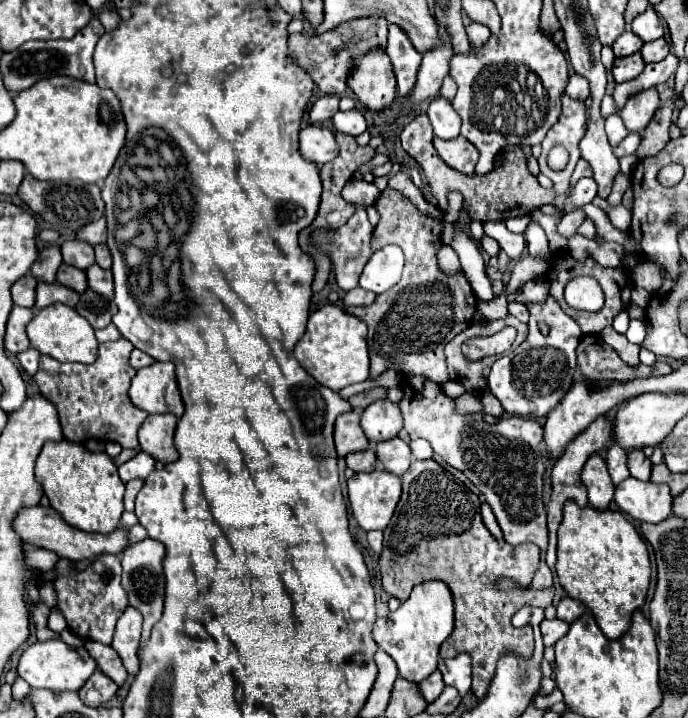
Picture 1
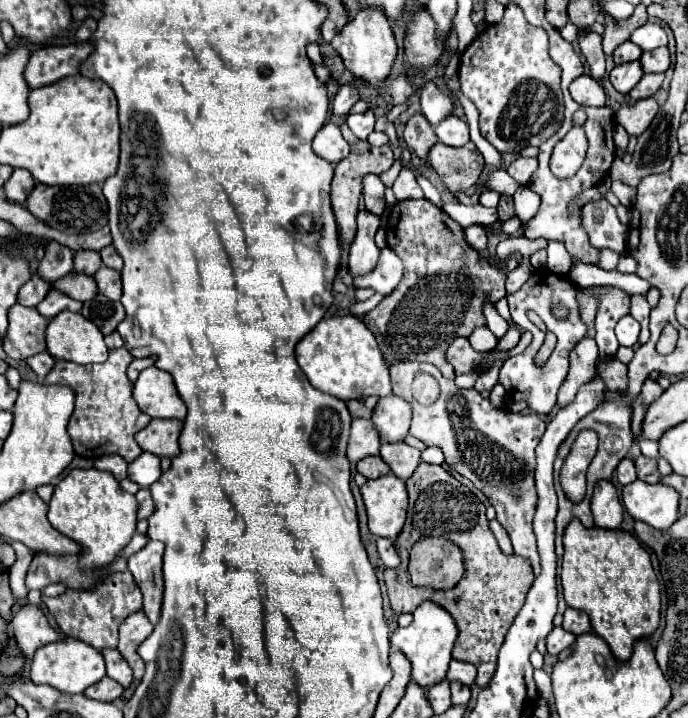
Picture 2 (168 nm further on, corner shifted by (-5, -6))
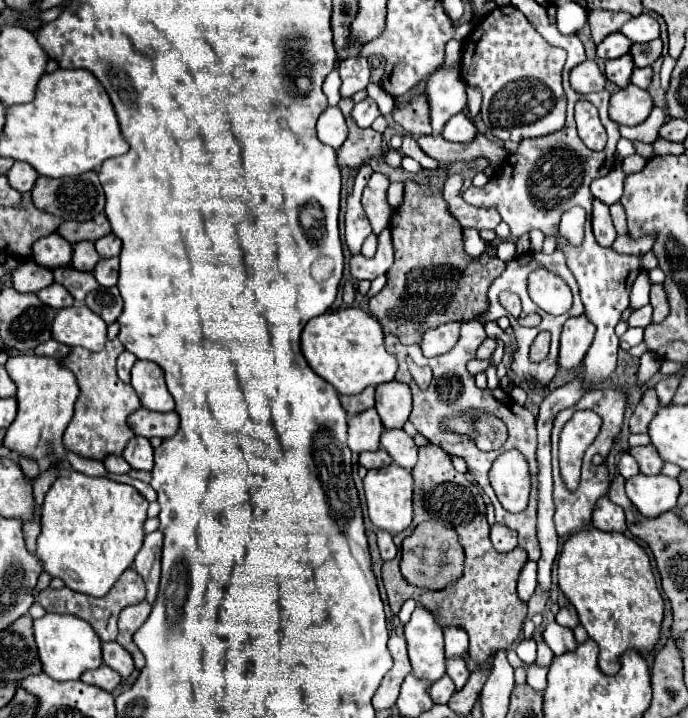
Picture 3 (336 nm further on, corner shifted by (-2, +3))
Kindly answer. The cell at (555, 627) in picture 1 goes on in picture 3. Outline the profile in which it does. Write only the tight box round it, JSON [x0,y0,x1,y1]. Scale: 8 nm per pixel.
[543,621,577,655]

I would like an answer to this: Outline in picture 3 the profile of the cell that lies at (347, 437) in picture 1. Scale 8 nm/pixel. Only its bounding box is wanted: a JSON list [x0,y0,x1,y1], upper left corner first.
[347,409,385,453]

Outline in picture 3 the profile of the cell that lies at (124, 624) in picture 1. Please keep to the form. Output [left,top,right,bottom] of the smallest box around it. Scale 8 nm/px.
[117,601,151,669]

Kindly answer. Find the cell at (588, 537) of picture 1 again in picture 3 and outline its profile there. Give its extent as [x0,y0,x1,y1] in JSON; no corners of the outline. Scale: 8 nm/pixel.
[557,529,663,675]

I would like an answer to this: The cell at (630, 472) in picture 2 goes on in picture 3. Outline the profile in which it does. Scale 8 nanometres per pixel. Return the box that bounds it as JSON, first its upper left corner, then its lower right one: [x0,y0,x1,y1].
[619,453,639,479]

